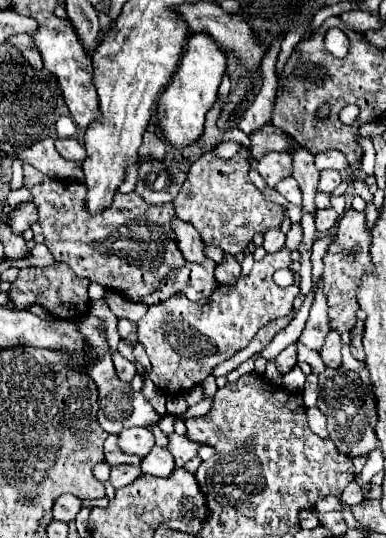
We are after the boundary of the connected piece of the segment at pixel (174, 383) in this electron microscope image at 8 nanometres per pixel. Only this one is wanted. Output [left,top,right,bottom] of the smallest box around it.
[138,246,298,394]

